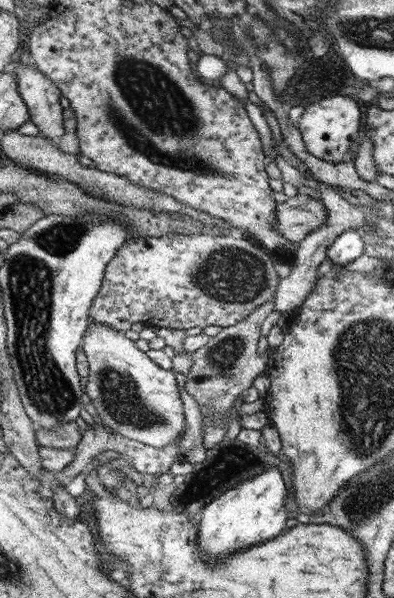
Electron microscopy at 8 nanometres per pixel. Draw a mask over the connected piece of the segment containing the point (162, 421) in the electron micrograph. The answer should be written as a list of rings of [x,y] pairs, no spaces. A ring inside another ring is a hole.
[[[92,323],[82,349],[89,362],[87,391],[106,426],[126,438],[162,448],[182,438],[186,429],[184,407],[172,370],[160,368],[124,332],[104,323]]]

